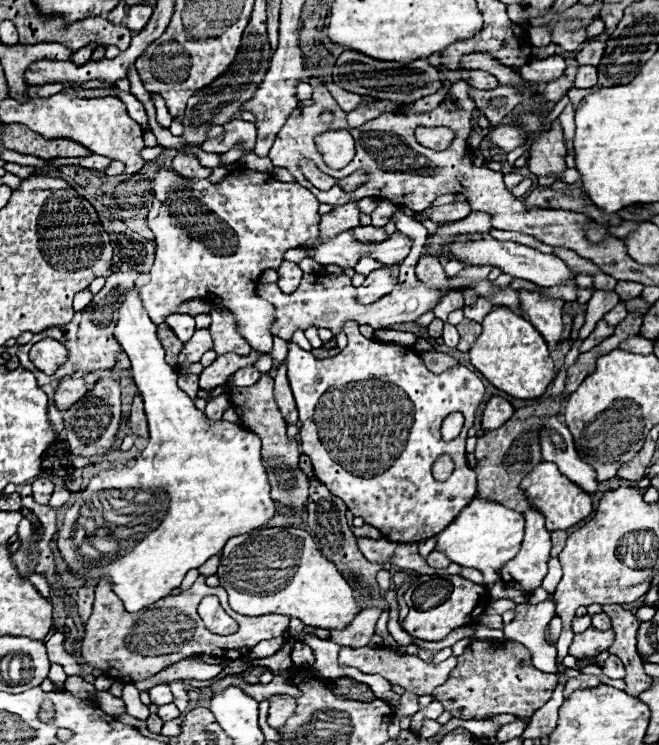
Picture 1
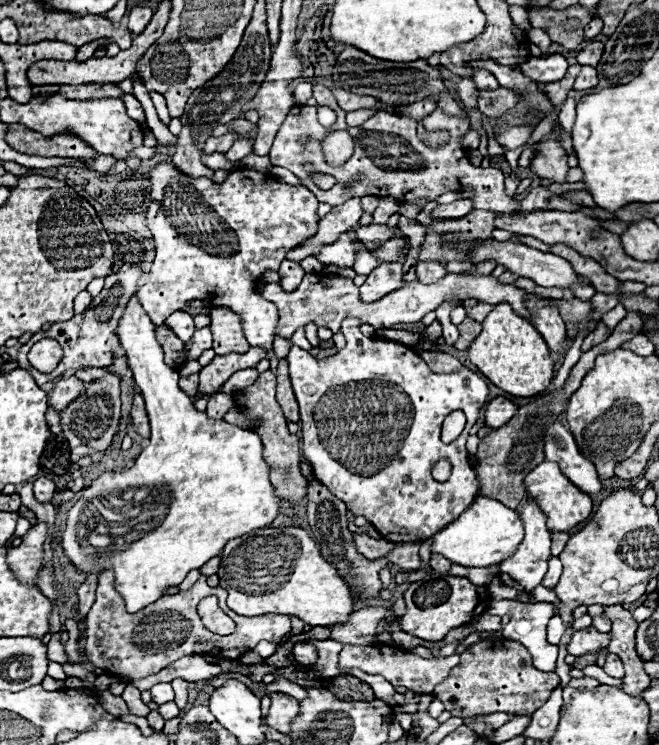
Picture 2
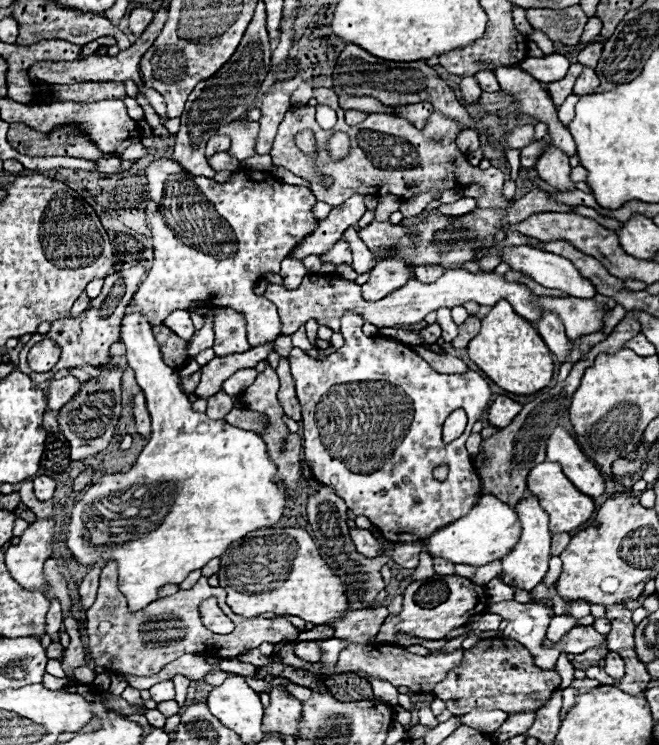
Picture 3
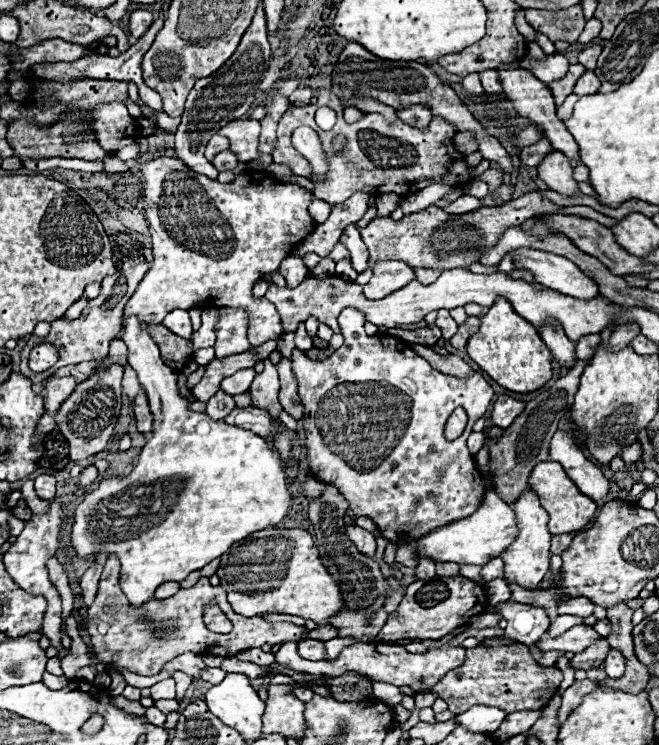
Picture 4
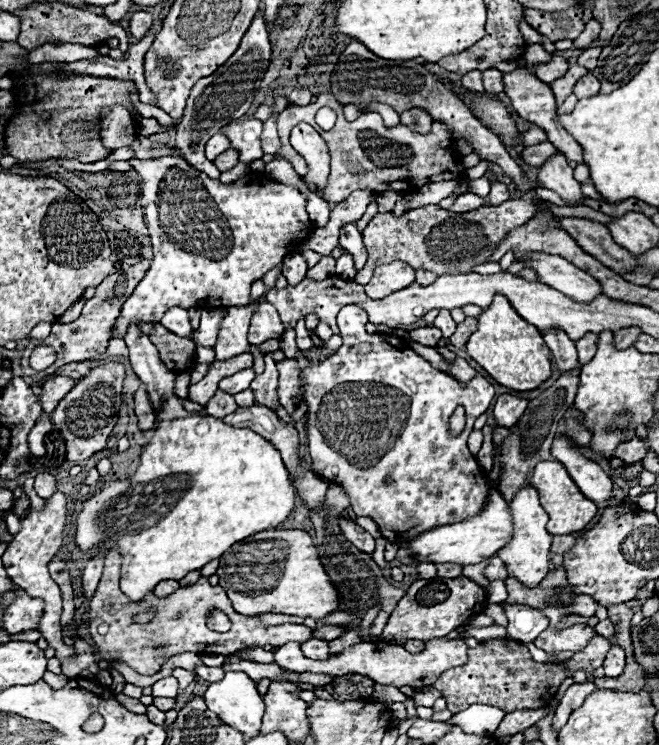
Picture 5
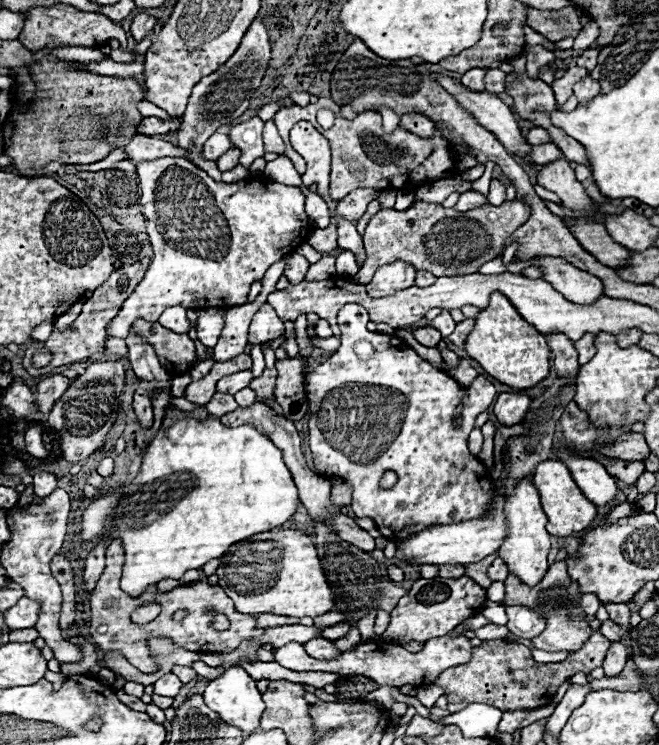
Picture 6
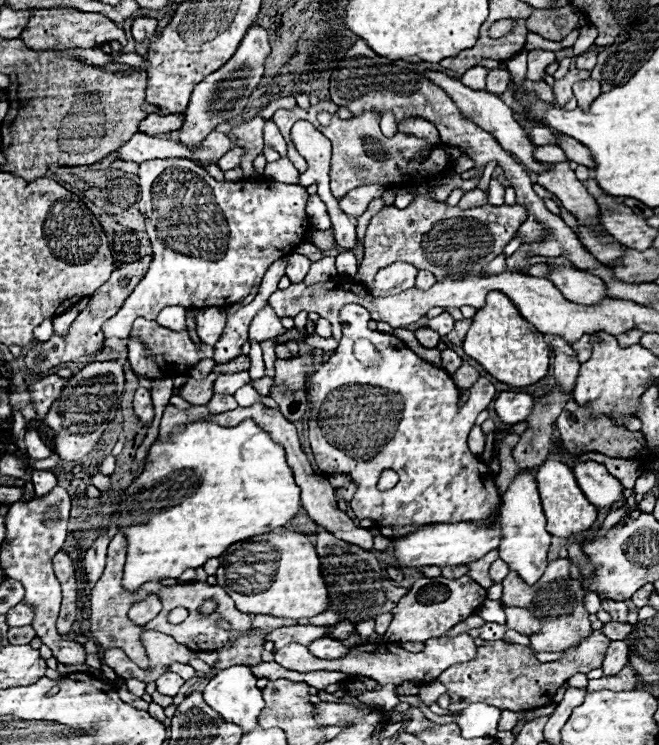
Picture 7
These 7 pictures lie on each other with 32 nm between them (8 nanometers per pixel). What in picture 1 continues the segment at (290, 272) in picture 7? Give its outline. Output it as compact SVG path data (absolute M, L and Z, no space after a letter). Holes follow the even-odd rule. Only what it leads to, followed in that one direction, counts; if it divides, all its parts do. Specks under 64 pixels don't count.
M284 260L282 266L278 268L278 282L276 284L280 286L282 292L290 294L290 292L294 292L298 288L300 278L302 278L302 270L298 268L298 264Z

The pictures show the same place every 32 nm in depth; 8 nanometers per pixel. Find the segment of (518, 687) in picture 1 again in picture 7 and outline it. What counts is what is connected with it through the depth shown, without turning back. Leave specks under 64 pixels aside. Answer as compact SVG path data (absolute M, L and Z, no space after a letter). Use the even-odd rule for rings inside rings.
M594 630L588 638L584 638L576 648L566 650L566 656L556 662L538 662L528 646L520 644L508 644L504 640L486 642L484 646L478 646L476 656L470 662L450 666L442 672L438 678L440 684L448 688L450 696L450 712L460 712L468 704L484 702L490 706L496 706L500 710L534 710L540 706L550 704L556 690L574 674L582 672L588 674L594 668L602 666L604 654L610 646L610 640Z

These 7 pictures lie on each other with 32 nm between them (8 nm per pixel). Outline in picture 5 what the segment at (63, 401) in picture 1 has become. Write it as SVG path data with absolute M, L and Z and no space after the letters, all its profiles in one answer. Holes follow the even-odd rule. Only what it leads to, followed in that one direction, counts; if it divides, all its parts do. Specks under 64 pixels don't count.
M52 376L50 380L46 380L42 384L42 392L40 392L40 402L42 402L42 410L46 414L52 414L58 406L58 402L70 392L70 386L74 386L76 380L68 378L68 376Z

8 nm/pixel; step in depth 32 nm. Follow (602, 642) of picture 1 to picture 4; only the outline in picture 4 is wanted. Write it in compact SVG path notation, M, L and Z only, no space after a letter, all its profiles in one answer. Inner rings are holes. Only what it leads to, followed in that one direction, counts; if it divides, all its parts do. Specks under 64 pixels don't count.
M574 626L570 630L566 630L562 636L558 638L550 638L548 634L544 634L538 642L540 650L560 650L560 652L582 652L586 650L586 646L592 646L598 638L602 638L600 634L596 634L594 628L590 626Z

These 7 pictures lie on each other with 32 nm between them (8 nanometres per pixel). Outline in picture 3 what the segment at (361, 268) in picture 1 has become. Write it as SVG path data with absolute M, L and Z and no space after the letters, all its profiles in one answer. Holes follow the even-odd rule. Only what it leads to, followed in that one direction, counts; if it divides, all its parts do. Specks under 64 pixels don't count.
M348 228L348 230L344 232L344 238L350 242L350 248L352 248L352 254L354 254L352 268L354 268L358 274L370 272L378 260L370 254L370 250L368 250L368 248L364 246L364 242L358 238L358 232L356 232L354 228Z

